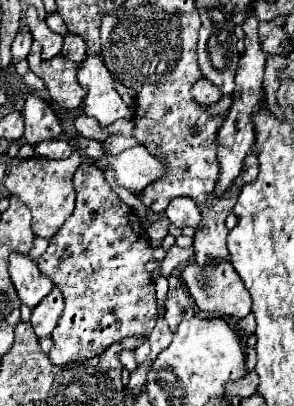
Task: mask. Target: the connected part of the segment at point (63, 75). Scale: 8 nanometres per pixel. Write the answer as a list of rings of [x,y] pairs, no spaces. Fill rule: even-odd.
[[[33,41],[27,63],[29,63],[29,69],[37,77],[43,79],[53,101],[57,101],[65,109],[75,109],[81,105],[87,89],[79,85],[79,81],[75,77],[77,65],[73,65],[73,61],[65,59],[63,55],[57,55],[53,59],[45,61],[41,57],[41,45],[37,41]]]

